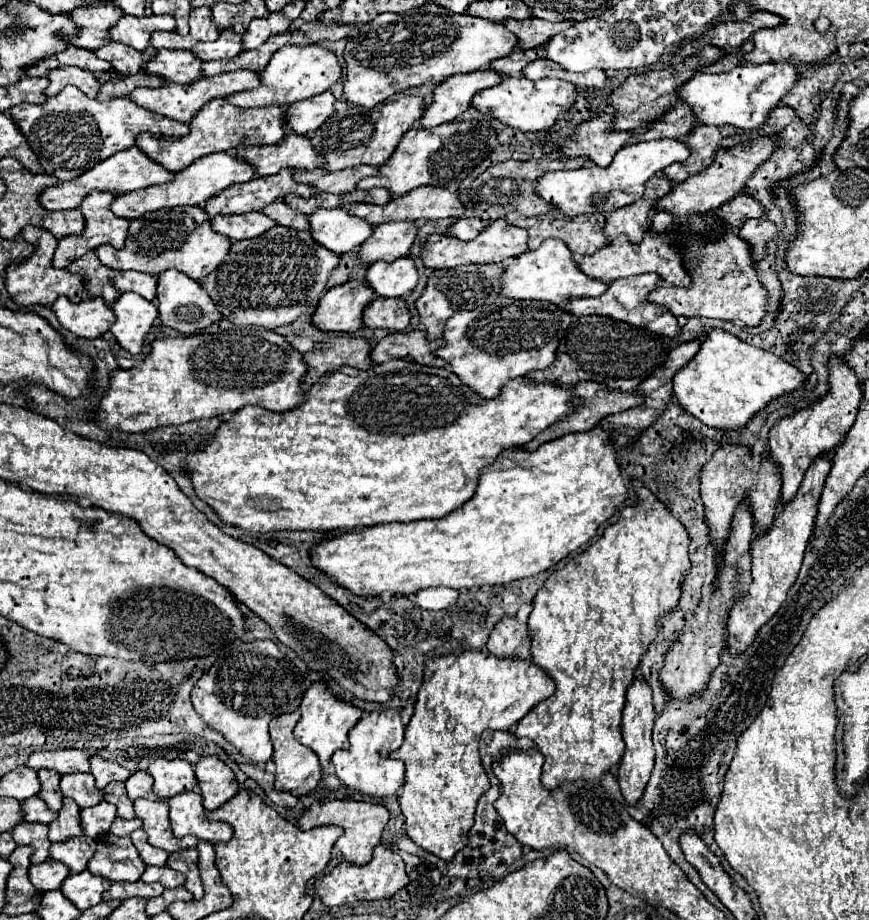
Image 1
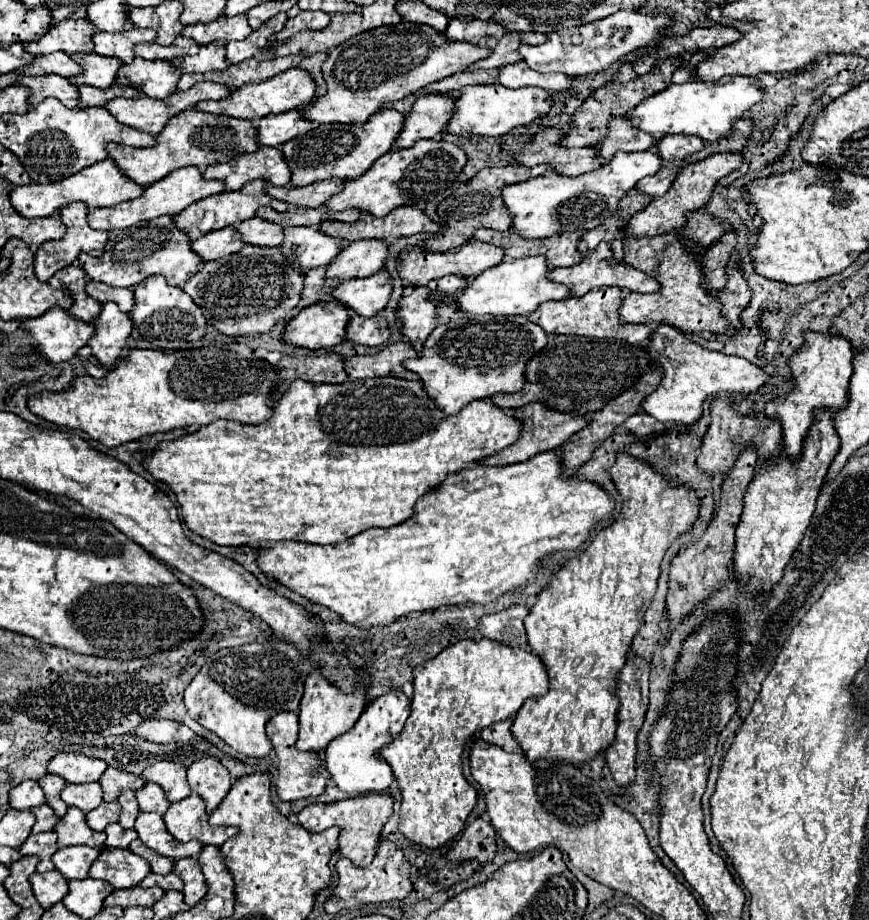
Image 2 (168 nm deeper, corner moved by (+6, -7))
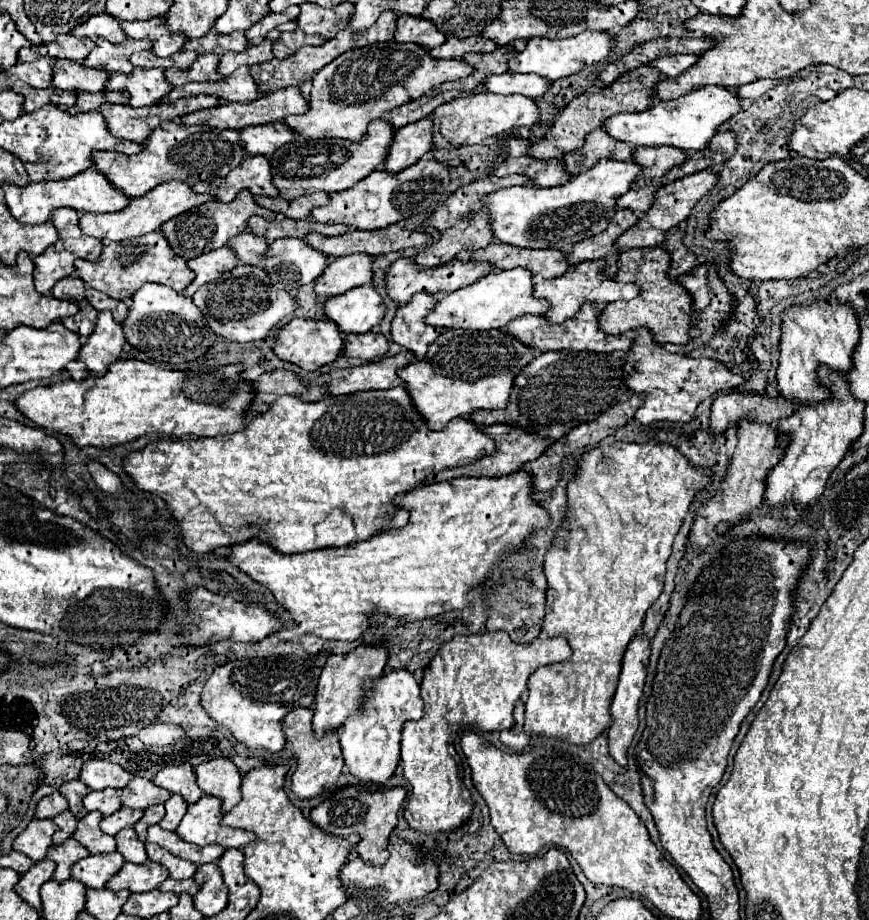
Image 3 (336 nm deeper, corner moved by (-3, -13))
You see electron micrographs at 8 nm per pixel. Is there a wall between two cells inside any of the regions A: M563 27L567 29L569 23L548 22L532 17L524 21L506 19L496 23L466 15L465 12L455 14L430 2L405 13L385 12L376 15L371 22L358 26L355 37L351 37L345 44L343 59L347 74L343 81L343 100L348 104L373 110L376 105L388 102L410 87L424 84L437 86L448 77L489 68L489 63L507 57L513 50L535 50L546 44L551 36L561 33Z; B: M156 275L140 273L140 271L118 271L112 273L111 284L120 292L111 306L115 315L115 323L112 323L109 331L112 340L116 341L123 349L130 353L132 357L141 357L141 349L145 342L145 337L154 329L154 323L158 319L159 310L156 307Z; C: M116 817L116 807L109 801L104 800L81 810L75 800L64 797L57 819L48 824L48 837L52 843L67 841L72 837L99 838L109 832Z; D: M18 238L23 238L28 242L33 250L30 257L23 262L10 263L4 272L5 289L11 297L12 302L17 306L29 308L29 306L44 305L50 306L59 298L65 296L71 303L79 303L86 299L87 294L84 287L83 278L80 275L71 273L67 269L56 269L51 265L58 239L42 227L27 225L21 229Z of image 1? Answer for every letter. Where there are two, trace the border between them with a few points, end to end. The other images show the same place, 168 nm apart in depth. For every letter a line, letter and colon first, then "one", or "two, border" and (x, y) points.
A: two, border (502, 22), (515, 36), (517, 41), (515, 43), (516, 49)
B: two, border (120, 293), (125, 291), (137, 292), (147, 300), (154, 301)
C: two, border (81, 810), (80, 825), (85, 835)
D: one

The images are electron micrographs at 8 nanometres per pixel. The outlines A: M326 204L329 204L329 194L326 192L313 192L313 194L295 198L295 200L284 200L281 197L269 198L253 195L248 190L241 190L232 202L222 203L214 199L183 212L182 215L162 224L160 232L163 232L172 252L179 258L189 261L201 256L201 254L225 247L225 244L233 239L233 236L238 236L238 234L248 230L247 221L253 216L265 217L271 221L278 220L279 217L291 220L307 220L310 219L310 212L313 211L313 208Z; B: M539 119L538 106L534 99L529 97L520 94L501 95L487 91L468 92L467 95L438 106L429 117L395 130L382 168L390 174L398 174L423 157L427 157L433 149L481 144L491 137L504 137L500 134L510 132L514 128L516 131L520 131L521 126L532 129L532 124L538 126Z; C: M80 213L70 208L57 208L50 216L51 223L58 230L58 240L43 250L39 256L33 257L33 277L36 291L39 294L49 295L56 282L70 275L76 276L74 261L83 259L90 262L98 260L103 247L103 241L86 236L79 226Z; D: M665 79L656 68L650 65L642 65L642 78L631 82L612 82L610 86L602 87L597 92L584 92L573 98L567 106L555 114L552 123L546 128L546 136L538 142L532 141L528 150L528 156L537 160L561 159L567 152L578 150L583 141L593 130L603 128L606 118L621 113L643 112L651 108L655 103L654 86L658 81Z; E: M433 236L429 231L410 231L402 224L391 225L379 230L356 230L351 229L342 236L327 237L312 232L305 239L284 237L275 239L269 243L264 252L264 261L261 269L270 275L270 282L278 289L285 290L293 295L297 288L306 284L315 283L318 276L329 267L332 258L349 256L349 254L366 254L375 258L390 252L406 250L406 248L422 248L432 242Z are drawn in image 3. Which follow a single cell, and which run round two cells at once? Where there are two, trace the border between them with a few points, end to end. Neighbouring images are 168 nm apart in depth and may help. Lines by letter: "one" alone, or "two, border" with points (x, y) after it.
A: two, border (253, 195), (253, 199), (259, 205), (279, 216)
B: two, border (430, 117), (431, 133), (433, 148)
C: one
D: one
E: two, border (305, 239), (311, 247), (331, 258)

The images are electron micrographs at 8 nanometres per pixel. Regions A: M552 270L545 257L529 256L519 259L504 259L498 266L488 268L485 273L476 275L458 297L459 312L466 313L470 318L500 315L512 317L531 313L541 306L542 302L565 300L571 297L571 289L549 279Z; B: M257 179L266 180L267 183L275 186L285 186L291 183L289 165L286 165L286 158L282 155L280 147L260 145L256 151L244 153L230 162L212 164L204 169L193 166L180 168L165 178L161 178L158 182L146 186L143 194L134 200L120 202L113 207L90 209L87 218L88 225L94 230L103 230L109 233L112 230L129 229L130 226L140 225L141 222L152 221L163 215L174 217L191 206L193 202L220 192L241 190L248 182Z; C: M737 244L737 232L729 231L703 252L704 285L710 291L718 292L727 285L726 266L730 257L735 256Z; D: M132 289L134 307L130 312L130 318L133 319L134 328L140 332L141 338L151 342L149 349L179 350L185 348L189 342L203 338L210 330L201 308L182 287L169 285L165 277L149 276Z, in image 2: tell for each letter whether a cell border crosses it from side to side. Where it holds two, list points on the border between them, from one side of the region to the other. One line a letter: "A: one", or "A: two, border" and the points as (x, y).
A: one
B: two, border (202, 169), (201, 172), (206, 178), (219, 179), (224, 184), (226, 190)
C: one
D: one

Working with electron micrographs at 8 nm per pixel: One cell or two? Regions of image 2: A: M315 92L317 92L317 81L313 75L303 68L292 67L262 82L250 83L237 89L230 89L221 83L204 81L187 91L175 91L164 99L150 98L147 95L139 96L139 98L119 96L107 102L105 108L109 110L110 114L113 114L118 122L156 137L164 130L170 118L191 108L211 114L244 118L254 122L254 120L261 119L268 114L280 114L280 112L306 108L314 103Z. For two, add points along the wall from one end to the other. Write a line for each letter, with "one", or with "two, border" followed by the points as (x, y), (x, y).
A: two, border (232, 89), (227, 97), (201, 100), (196, 107)

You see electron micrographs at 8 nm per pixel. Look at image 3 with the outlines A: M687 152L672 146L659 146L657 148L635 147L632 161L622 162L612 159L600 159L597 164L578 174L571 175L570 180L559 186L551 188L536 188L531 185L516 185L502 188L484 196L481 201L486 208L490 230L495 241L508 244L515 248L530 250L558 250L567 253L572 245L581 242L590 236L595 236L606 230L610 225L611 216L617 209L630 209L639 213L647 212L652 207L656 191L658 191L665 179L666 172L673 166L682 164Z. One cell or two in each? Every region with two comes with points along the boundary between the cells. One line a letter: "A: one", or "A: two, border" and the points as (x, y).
A: two, border (632, 161), (638, 165), (640, 170), (629, 189), (616, 201), (615, 205), (617, 208)

